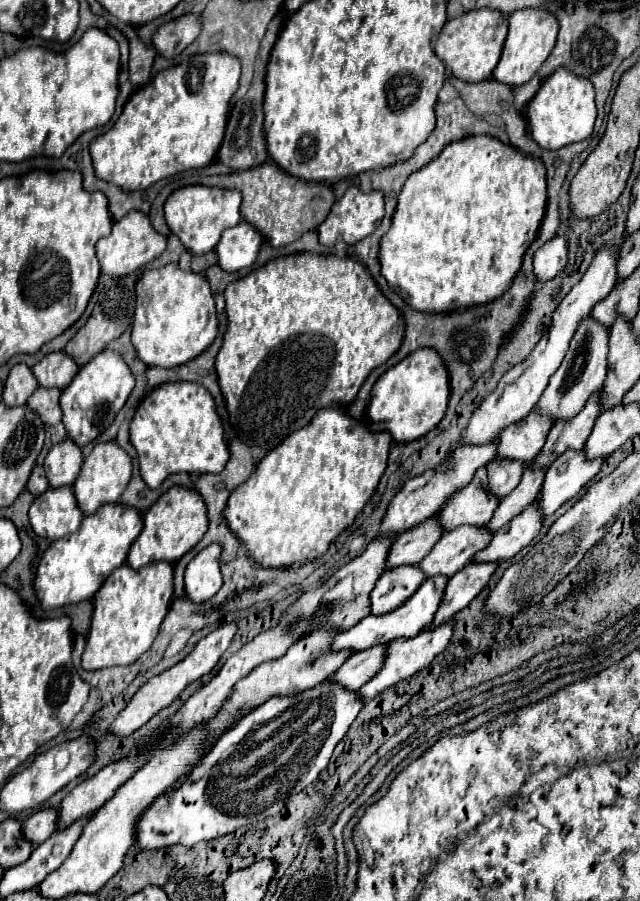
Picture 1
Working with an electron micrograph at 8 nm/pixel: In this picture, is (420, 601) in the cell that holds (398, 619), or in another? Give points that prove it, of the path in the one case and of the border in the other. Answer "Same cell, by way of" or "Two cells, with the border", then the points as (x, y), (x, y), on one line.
Same cell, by way of (412, 616)

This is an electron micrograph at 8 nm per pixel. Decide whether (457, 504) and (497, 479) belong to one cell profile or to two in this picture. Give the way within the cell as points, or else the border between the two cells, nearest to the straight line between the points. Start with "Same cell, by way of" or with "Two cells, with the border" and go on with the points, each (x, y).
Two cells, with the border (486, 466), (488, 474), (487, 488), (492, 492), (492, 495), (499, 497), (501, 500)

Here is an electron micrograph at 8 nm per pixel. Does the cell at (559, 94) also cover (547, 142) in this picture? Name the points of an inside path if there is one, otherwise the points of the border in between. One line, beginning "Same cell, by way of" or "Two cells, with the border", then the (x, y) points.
Same cell, by way of (545, 141)

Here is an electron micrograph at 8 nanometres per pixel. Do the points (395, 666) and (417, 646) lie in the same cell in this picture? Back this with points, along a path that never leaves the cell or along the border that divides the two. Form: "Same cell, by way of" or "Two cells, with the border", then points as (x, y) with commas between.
Same cell, by way of (401, 650)

